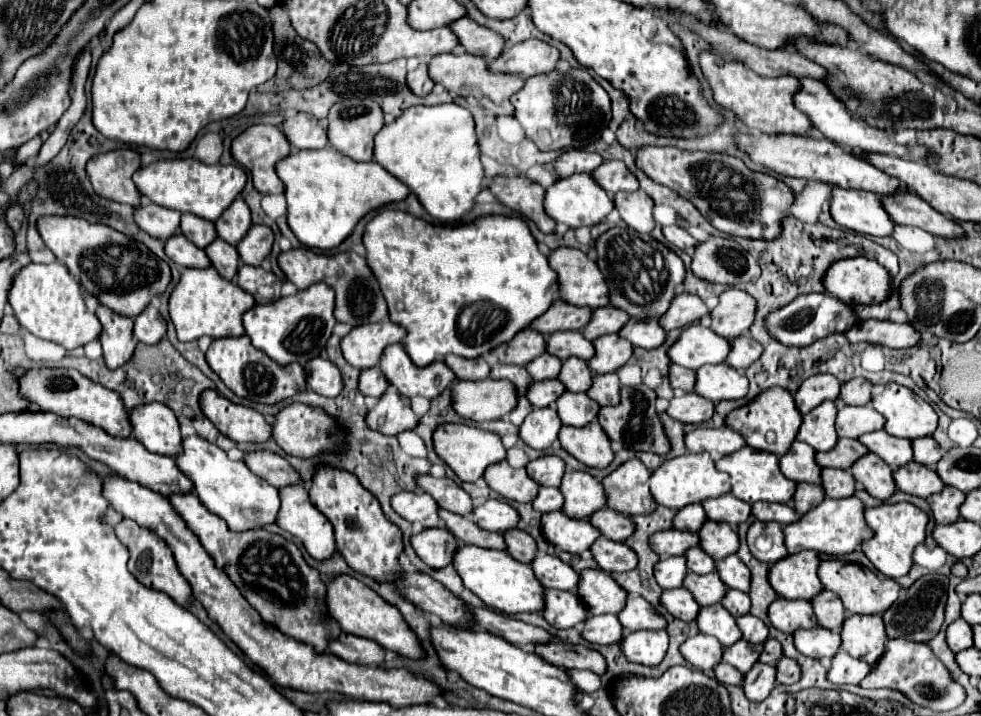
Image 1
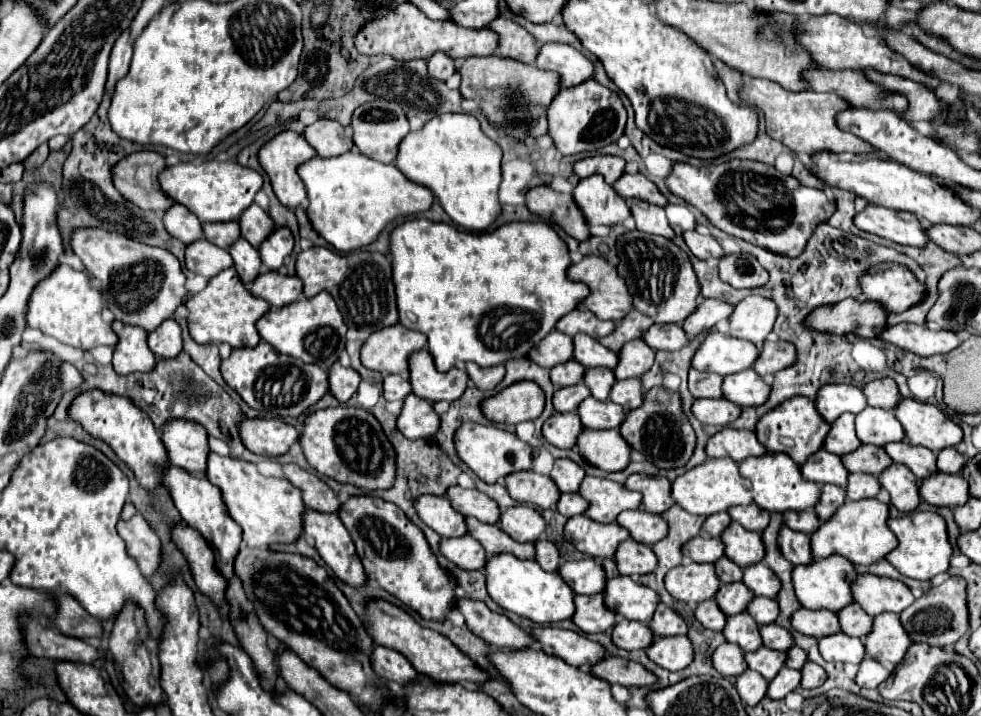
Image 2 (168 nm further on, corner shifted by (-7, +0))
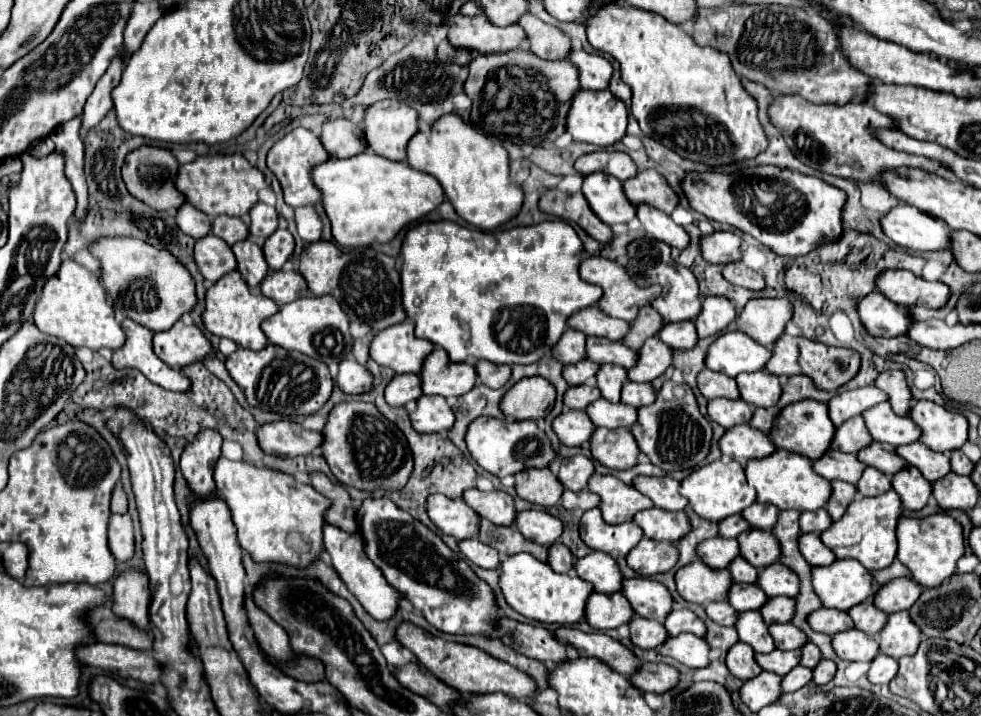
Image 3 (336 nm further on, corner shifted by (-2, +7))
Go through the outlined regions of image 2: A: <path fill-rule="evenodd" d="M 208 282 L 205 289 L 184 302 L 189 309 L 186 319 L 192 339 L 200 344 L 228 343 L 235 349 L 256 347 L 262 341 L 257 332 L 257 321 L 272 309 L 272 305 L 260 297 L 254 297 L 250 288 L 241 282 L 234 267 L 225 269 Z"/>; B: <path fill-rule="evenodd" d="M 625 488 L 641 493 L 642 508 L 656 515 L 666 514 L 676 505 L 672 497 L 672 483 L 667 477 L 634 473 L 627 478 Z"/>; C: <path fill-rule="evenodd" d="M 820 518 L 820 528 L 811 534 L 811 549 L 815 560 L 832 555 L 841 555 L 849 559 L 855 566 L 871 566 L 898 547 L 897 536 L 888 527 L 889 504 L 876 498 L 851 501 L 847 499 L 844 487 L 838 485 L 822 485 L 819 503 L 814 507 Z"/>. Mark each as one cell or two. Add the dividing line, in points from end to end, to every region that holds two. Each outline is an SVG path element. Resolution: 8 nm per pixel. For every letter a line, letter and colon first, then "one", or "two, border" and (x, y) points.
A: one
B: one
C: two, border (846, 498), (836, 511), (827, 520), (822, 522)

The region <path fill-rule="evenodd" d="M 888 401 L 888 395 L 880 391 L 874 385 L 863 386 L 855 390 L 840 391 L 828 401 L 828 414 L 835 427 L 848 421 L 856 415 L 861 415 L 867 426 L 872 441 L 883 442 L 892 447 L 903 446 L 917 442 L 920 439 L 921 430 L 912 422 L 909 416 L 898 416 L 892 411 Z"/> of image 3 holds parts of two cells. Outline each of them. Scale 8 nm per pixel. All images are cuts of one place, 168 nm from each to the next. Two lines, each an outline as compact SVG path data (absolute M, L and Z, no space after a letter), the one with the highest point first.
M874 385L863 386L855 390L840 391L828 401L828 414L835 427L856 415L861 415L871 406L888 401L888 395Z
M880 402L861 414L872 441L883 442L892 447L917 442L921 430L909 416L898 416L892 411L889 402Z

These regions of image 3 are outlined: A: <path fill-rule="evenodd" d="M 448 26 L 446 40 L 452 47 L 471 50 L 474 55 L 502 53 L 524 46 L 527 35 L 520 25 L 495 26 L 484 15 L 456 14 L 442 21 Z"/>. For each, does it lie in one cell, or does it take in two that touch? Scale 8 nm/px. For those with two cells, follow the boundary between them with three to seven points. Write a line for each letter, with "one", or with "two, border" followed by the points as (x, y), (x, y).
A: one

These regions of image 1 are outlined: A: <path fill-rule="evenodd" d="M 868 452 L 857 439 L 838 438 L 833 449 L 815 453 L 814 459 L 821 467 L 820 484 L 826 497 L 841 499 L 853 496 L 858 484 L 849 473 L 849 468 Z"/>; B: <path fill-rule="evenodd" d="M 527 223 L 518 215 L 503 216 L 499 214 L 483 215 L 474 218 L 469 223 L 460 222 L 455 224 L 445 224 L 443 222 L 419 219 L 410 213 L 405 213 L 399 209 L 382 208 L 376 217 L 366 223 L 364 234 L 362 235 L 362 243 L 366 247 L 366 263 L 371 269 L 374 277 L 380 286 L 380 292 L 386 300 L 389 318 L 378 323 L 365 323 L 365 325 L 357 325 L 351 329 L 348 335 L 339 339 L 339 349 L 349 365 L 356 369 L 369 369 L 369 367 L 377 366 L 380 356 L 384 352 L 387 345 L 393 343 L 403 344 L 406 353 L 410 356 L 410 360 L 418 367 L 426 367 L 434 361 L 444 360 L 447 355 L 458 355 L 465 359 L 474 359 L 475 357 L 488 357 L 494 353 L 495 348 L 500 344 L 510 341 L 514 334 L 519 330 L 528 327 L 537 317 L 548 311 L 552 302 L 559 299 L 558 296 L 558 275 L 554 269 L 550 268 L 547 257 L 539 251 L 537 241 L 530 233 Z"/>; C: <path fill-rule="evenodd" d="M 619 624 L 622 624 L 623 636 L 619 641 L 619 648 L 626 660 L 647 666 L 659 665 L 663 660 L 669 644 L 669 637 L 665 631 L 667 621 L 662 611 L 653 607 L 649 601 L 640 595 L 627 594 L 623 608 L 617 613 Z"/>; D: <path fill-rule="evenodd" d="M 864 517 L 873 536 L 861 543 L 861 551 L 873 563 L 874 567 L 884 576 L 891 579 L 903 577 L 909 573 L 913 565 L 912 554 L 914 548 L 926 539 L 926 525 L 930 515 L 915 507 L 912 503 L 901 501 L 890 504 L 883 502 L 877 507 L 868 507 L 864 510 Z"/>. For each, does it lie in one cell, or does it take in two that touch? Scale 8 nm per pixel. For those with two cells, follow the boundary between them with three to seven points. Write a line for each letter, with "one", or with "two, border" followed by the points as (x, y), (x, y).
A: two, border (821, 468), (827, 466), (848, 470)
B: two, border (388, 319), (399, 324), (405, 331), (403, 343)
C: two, border (664, 629), (640, 629), (624, 633)
D: one

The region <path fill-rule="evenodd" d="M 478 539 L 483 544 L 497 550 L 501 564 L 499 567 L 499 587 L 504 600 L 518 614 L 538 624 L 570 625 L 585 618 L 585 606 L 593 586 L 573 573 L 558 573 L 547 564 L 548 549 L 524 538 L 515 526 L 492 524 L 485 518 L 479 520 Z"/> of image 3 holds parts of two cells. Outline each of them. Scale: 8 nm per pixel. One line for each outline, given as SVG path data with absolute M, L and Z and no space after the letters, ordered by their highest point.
M485 518L479 520L478 539L483 544L491 546L497 550L499 559L503 560L508 556L525 552L532 554L532 556L540 562L547 563L548 549L546 546L537 544L524 538L515 526L500 526L492 524Z
M521 552L501 561L499 587L504 600L518 614L538 624L570 625L585 618L585 606L593 586L573 573L558 573L532 554Z

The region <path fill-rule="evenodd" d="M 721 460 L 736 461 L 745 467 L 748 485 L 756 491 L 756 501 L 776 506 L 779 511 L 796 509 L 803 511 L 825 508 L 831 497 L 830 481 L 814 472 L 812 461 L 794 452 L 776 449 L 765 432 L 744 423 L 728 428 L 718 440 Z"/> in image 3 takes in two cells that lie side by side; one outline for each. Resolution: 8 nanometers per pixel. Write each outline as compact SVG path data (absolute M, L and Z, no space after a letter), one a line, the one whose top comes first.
M747 423L728 428L718 440L718 448L722 452L721 460L736 461L743 466L748 460L766 458L776 451L776 446L765 432Z
M776 449L766 458L748 460L744 467L748 485L756 491L756 501L774 505L779 511L796 509L803 513L819 510L825 508L828 498L831 497L830 481L816 474L812 461L800 454Z

